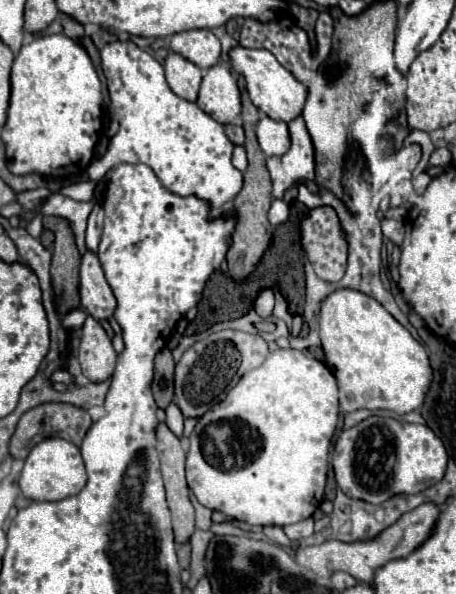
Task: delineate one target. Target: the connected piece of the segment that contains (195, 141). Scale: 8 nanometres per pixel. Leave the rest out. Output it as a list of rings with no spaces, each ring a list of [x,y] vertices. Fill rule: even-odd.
[[[109,42],[101,50],[101,66],[107,78],[107,90],[119,120],[119,132],[111,138],[101,160],[89,164],[89,182],[77,182],[60,189],[73,200],[91,200],[93,186],[107,170],[117,164],[147,164],[155,170],[163,186],[179,196],[199,196],[211,204],[211,216],[219,216],[241,186],[243,172],[231,164],[233,144],[225,134],[225,126],[205,114],[195,102],[187,102],[173,94],[165,80],[163,66],[133,42]]]

